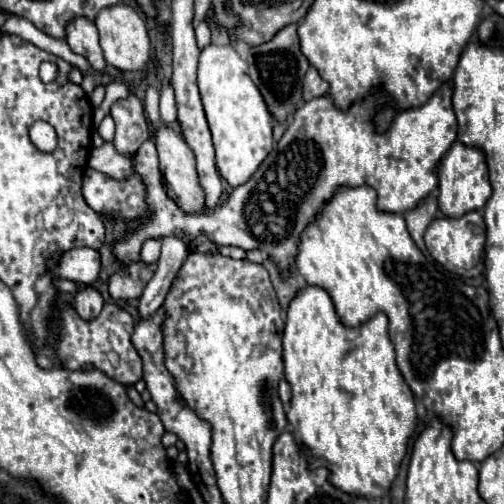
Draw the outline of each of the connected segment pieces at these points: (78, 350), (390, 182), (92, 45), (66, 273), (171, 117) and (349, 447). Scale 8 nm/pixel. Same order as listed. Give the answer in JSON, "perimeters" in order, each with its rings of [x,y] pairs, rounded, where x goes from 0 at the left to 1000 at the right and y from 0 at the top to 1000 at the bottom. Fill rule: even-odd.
{"perimeters":[[[[206,603],[202,619],[187,635],[163,635],[143,607],[131,607],[119,619],[119,663],[111,671],[111,702],[127,730],[135,734],[198,734],[214,750],[262,766],[282,750],[282,714],[266,690],[258,667],[266,659],[266,631],[230,603]],[[214,702],[234,702],[234,726],[222,726]]],[[[881,167],[849,198],[849,206],[794,222],[778,250],[762,266],[750,266],[738,234],[758,202],[770,202],[770,194],[754,183],[742,183],[718,202],[702,202],[690,218],[663,214],[651,190],[607,202],[500,353],[488,365],[468,369],[437,413],[409,425],[365,425],[329,385],[302,278],[278,290],[266,317],[234,306],[222,282],[183,294],[175,310],[179,333],[234,357],[258,349],[258,341],[274,341],[294,373],[298,437],[250,476],[230,480],[226,508],[246,520],[270,520],[278,512],[278,492],[294,472],[325,472],[333,460],[365,452],[365,460],[373,460],[373,480],[381,480],[393,464],[409,464],[437,488],[468,488],[488,500],[516,496],[552,528],[560,552],[571,556],[575,524],[591,508],[595,464],[635,425],[639,409],[675,369],[738,369],[750,385],[746,409],[754,421],[802,425],[825,413],[869,369],[865,325],[905,278],[897,171]]],[[[147,32],[131,48],[131,83],[143,103],[171,111],[190,143],[206,139],[210,123],[194,87],[194,60],[183,40],[175,40],[171,32]]],[[[143,492],[127,500],[111,524],[107,544],[151,563],[183,563],[198,540],[198,504],[183,492]]],[[[321,171],[321,194],[317,194],[317,234],[321,242],[337,246],[349,238],[349,206],[345,206],[345,183],[337,171]]],[[[607,567],[575,599],[560,687],[563,746],[579,770],[571,837],[587,877],[619,905],[611,929],[651,929],[655,960],[694,984],[730,992],[766,984],[825,849],[821,782],[786,730],[786,702],[770,675],[770,631],[750,619],[714,651],[687,651],[675,643],[651,579],[631,567]]]]}

